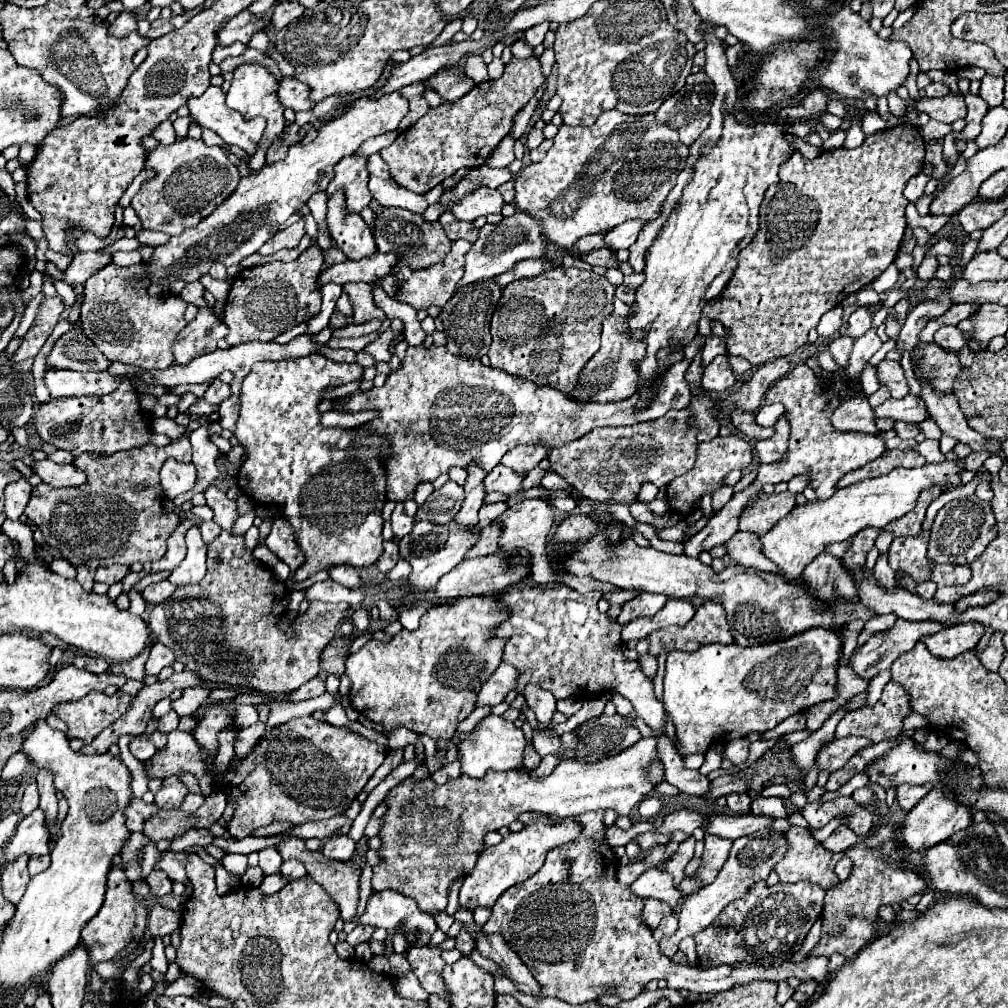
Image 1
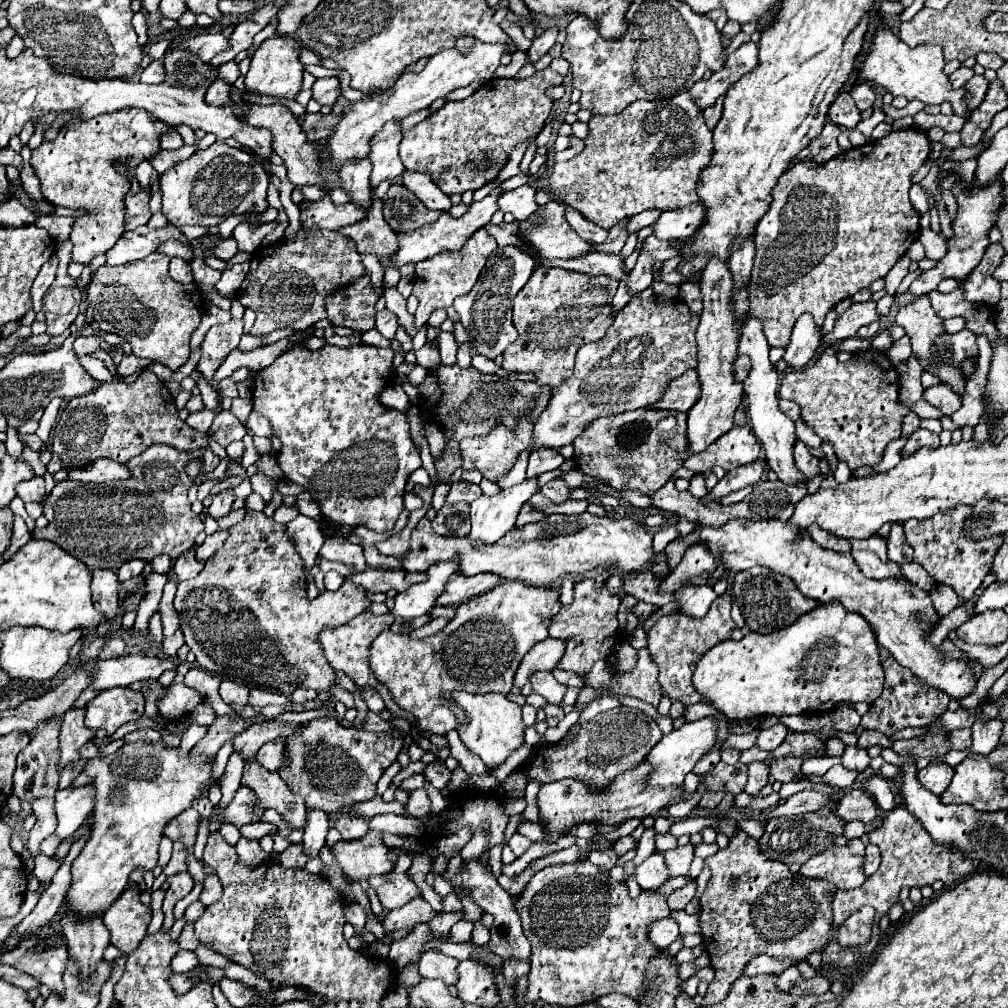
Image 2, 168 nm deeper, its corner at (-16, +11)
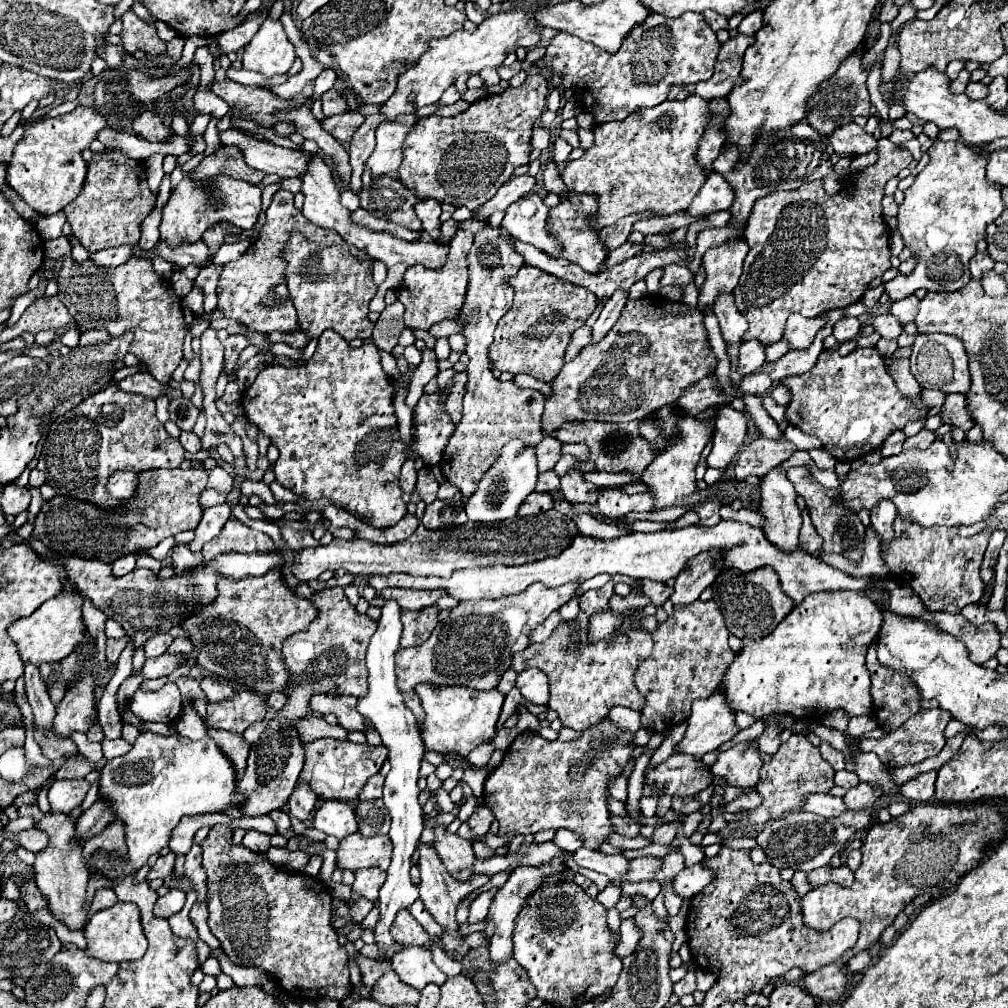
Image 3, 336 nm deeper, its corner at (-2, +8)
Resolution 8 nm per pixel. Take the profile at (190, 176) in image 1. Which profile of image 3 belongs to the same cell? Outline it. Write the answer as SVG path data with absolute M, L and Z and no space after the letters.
M218 173L216 177L208 179L208 181L196 181L192 177L184 177L178 187L174 187L170 191L170 199L168 203L162 207L162 223L160 223L160 235L162 239L168 241L170 247L176 247L184 241L194 243L200 241L202 233L206 229L210 229L212 225L226 221L232 223L240 229L252 229L256 225L258 213L260 213L260 197L262 197L262 189L266 185L277 183L282 179L278 175L266 175L262 179L262 183L252 185L234 177L228 177L226 173Z

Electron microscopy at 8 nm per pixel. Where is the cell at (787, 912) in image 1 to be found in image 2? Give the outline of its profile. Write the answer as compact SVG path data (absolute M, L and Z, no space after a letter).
M738 832L728 848L718 850L714 856L706 858L708 868L712 870L712 878L706 886L706 892L700 898L700 928L704 938L704 950L710 956L714 968L714 982L709 984L706 996L702 998L702 1006L712 1006L722 1002L734 980L744 974L746 964L758 956L766 954L776 960L806 960L812 952L824 952L830 940L837 940L844 948L852 948L866 944L871 936L875 910L870 906L863 906L850 916L838 928L832 924L832 896L836 886L824 880L808 880L806 876L792 874L788 864L768 860L764 852L758 852L758 842L750 838L746 832Z

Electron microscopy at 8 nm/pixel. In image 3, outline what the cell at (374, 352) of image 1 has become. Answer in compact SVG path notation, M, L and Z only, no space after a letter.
M458 231L450 241L450 253L446 257L446 267L440 267L438 271L428 271L422 265L408 267L404 281L398 289L398 299L406 307L404 321L410 329L430 329L436 321L452 319L460 311L464 303L464 295L466 295L466 285L468 285L466 255L472 243L474 243L474 235L470 231Z

